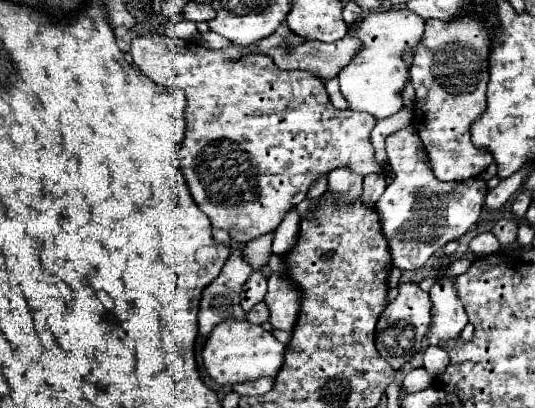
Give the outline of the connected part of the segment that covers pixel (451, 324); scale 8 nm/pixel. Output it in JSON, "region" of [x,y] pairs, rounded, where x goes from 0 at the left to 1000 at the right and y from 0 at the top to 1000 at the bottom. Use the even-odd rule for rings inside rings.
{"region":[[[821,620],[821,635],[809,645],[817,659],[813,699],[806,703],[806,801],[802,801],[802,846],[821,846],[832,831],[854,831],[862,806],[873,797],[873,767],[854,728],[850,713],[850,684],[832,674],[832,659],[839,654],[839,635],[828,635],[832,625]]]}

